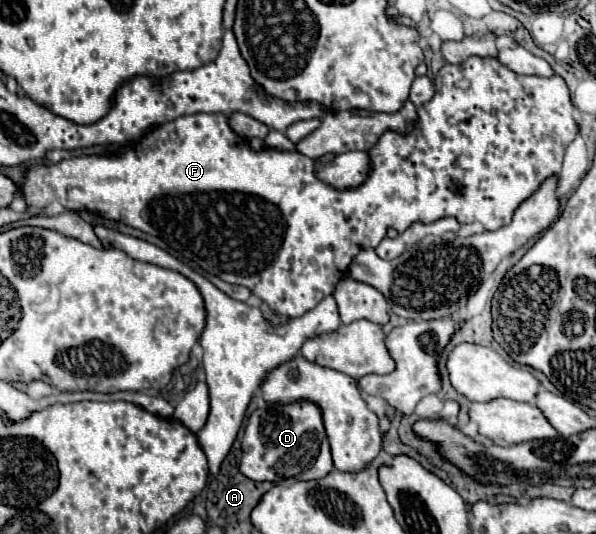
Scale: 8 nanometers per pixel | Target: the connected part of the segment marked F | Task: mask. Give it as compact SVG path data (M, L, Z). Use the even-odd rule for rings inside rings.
M469 57L467 61L459 63L459 65L443 65L439 69L439 73L433 79L435 83L435 97L431 101L427 101L425 105L419 107L419 119L415 122L415 127L411 133L401 135L393 129L387 129L379 141L367 151L369 153L369 175L367 179L359 185L359 187L351 187L351 189L335 189L327 183L323 183L321 179L315 177L313 171L313 163L309 157L297 153L297 151L279 151L279 149L263 148L261 151L253 151L249 147L249 143L241 137L237 137L237 133L233 133L233 129L227 123L227 117L223 113L195 113L195 115L185 115L179 117L175 121L169 121L165 125L161 125L159 129L153 129L149 135L145 135L141 139L141 147L139 143L129 147L127 153L123 155L83 155L83 157L71 157L65 159L61 163L55 165L33 165L31 171L25 177L25 183L21 187L23 197L29 205L29 209L45 209L51 201L59 201L65 209L87 209L93 213L99 213L107 219L113 221L121 221L127 223L135 229L141 229L149 235L157 235L163 241L167 241L171 247L175 247L175 251L179 255L183 255L189 261L195 261L203 271L217 275L219 279L227 281L227 283L235 283L235 285L243 285L247 289L251 289L263 303L267 303L269 307L275 309L277 315L287 315L287 317L301 317L303 313L307 313L309 309L313 309L321 299L325 299L327 295L333 293L333 289L337 287L337 281L341 281L341 277L345 277L349 263L353 261L353 257L361 251L361 249L369 249L369 247L377 247L381 239L385 239L387 229L393 227L399 233L403 233L405 229L409 229L409 225L413 223L433 223L441 217L455 217L459 223L475 223L479 221L487 231L495 231L503 225L509 225L517 205L521 205L521 201L529 199L547 177L557 177L561 173L561 161L565 155L565 149L569 147L569 143L575 139L577 135L577 123L573 121L573 105L569 101L569 89L567 83L563 81L563 77L553 75L553 77L531 77L531 75L519 75L513 73L511 69L503 67L495 57ZM467 81L469 87L461 89L459 83Z

